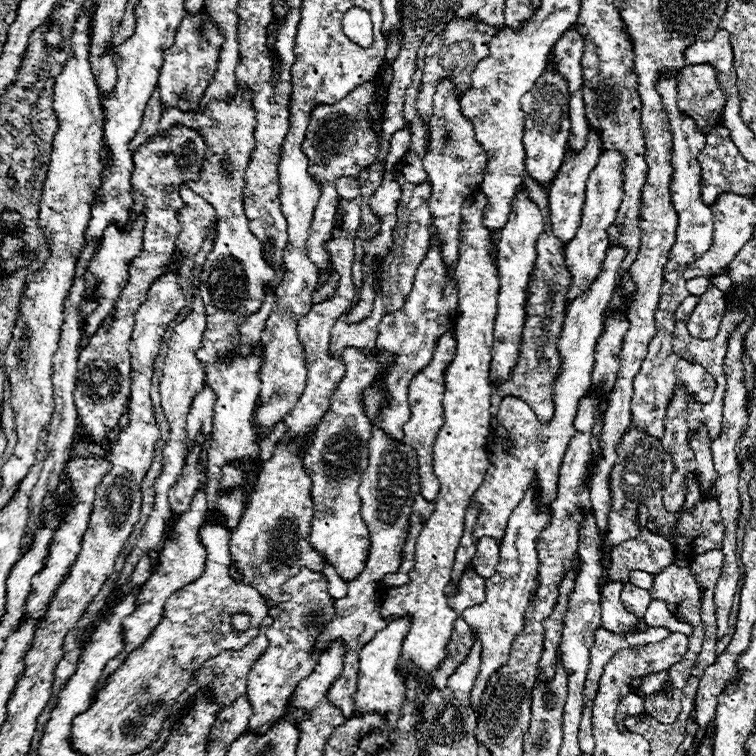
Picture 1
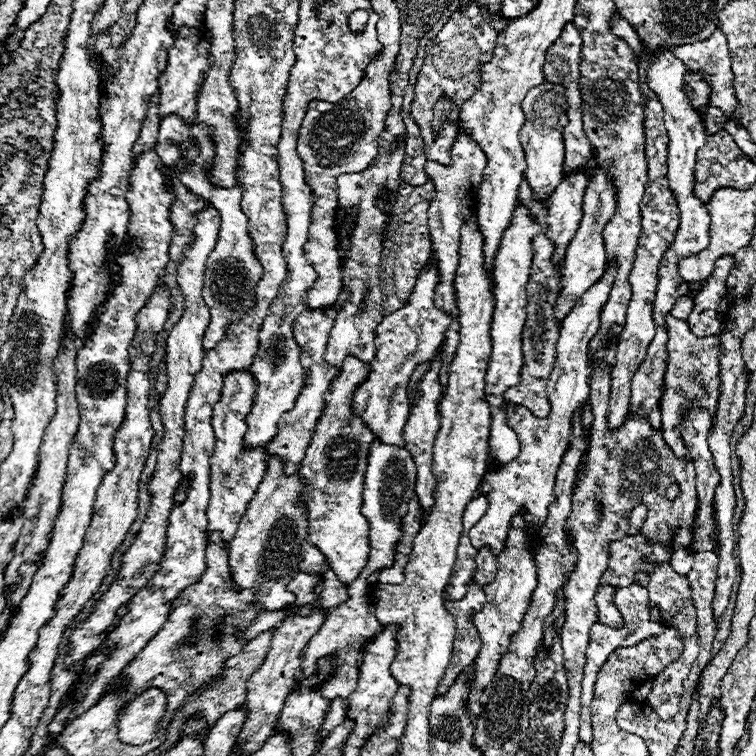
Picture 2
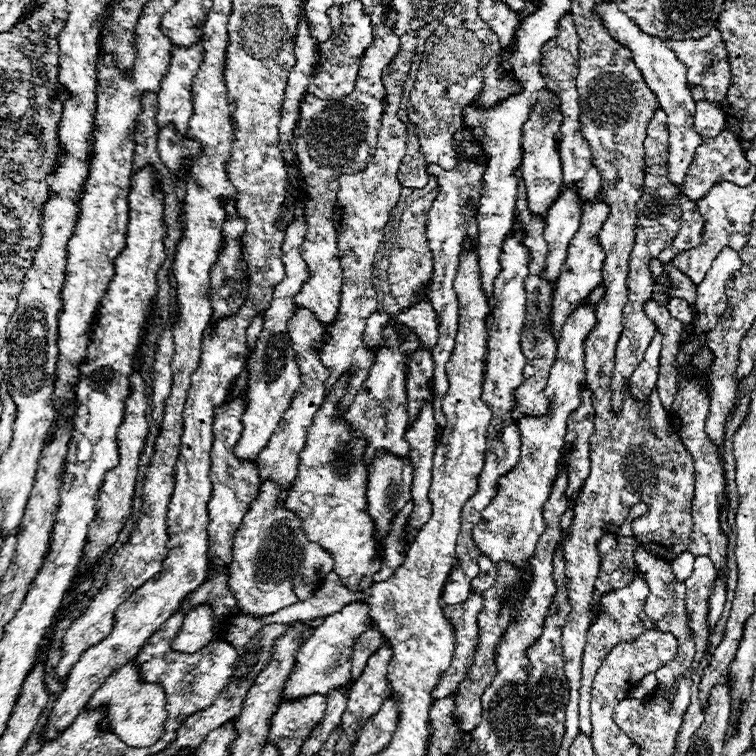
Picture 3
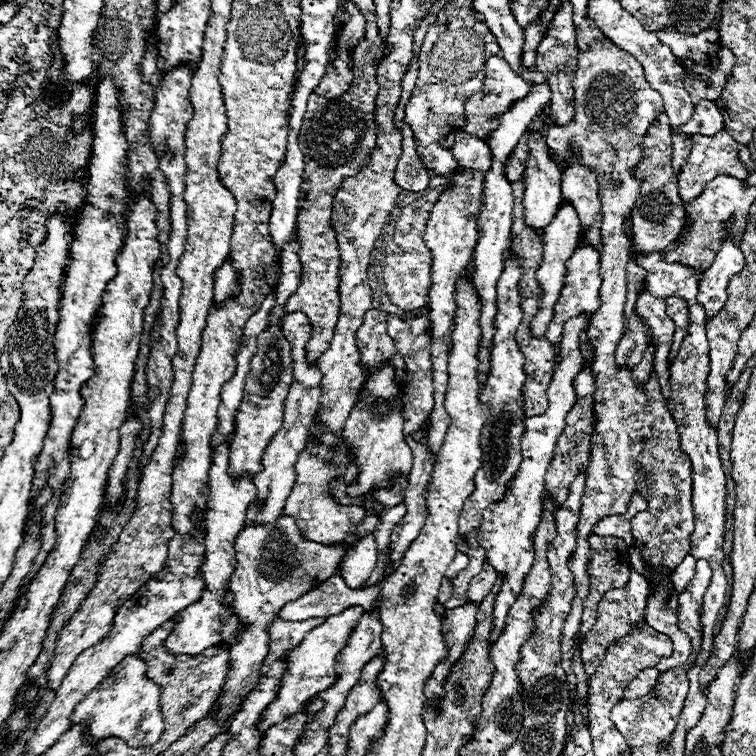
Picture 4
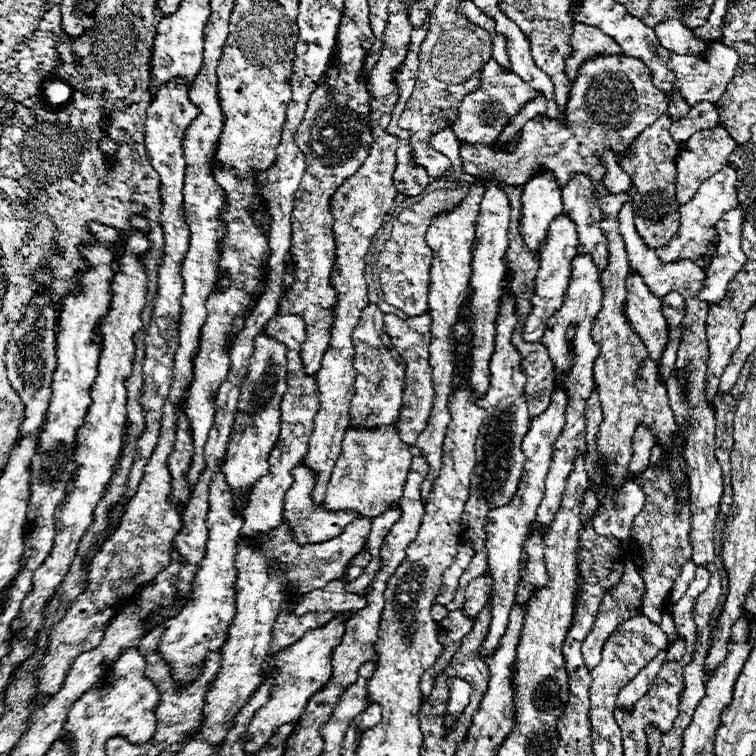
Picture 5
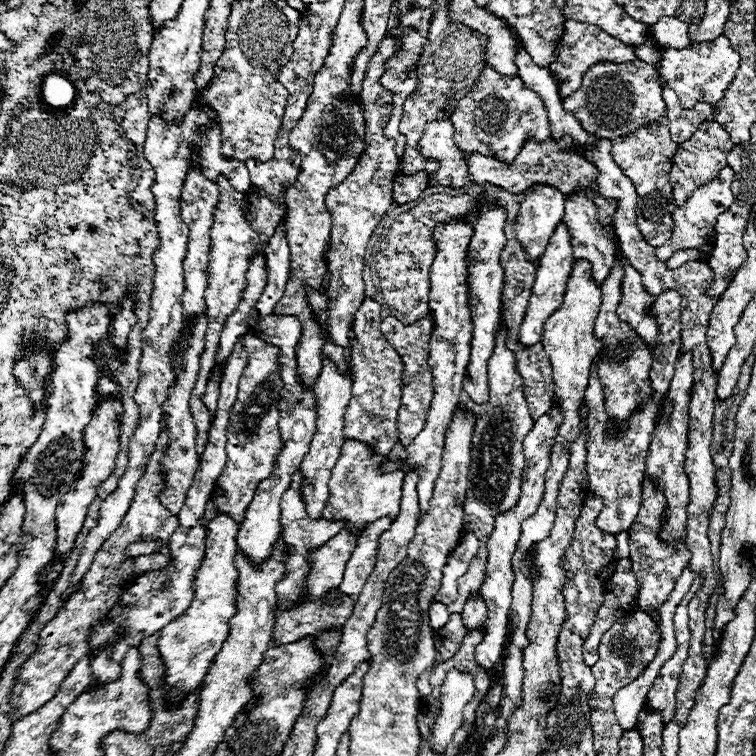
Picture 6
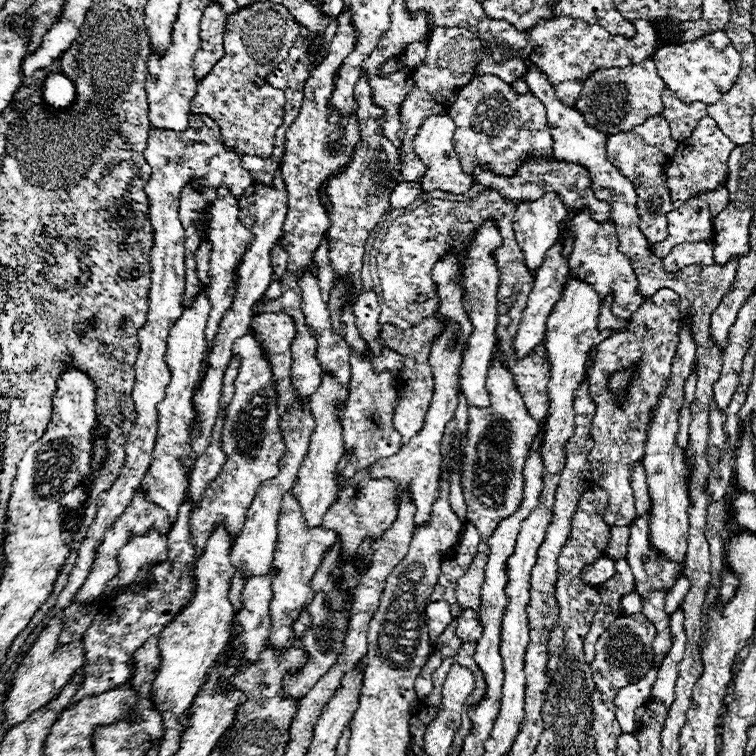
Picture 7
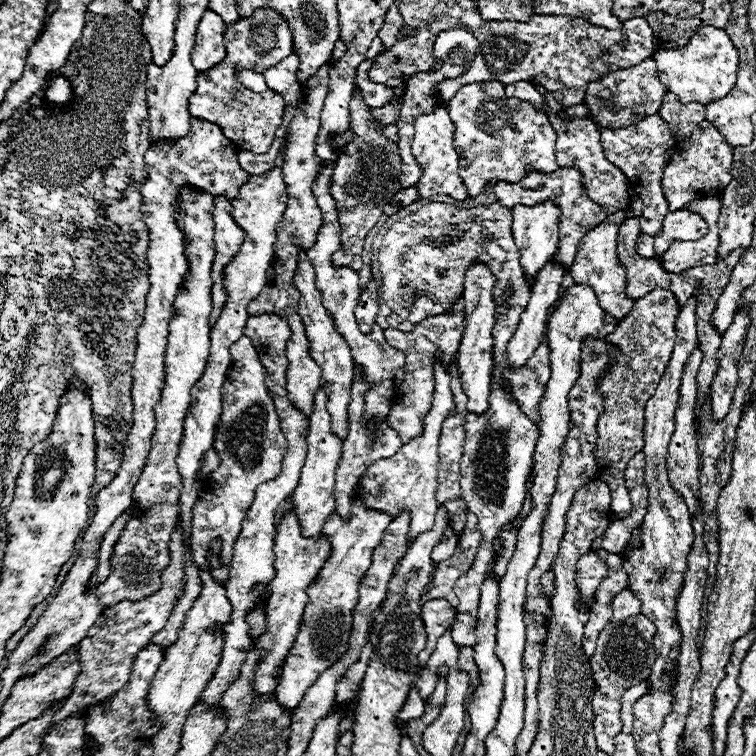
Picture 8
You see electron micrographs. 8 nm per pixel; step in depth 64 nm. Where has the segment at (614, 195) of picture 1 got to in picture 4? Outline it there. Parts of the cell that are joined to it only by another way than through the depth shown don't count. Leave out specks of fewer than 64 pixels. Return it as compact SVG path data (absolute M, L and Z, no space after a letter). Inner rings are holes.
M580 242L576 252L572 254L572 258L566 262L566 268L568 268L568 274L566 274L566 280L564 280L566 284L564 284L560 300L558 300L558 304L554 308L554 316L550 320L550 326L548 326L546 334L544 334L544 338L548 342L552 342L552 346L556 350L558 350L558 344L562 340L564 324L568 322L568 318L580 316L580 314L584 314L586 318L592 318L592 314L600 306L600 287L602 284L602 278L600 277L600 254L592 246L584 246Z

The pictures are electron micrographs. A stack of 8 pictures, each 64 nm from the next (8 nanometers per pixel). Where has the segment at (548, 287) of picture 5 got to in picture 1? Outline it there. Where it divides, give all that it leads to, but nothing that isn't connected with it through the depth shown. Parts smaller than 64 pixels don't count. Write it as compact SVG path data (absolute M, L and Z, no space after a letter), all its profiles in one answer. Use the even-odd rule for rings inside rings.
M592 130L588 134L588 144L586 148L580 152L580 154L572 154L572 152L566 152L564 156L564 162L556 174L556 180L548 192L548 208L550 208L550 224L552 224L552 234L556 238L562 238L564 244L568 244L578 226L580 226L580 218L582 218L582 206L584 206L584 190L586 190L586 180L592 172L592 168L596 166L598 162L598 156L600 156L600 138L598 134Z

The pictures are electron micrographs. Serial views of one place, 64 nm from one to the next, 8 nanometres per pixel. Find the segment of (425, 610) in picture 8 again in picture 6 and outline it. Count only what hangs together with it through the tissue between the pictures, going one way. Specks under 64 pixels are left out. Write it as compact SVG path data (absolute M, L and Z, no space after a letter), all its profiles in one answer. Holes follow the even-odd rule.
M432 602L430 610L428 610L428 616L430 616L430 626L432 626L434 632L438 632L450 620L448 606L442 604L442 602Z

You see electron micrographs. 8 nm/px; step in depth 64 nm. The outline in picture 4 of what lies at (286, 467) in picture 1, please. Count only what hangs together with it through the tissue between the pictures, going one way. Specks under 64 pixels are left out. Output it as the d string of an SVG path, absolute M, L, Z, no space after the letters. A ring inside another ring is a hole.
M282 516L274 524L248 526L236 536L236 566L230 578L230 592L234 594L234 614L240 620L236 642L230 650L230 670L216 700L216 720L224 724L234 716L244 698L254 690L262 676L262 662L268 654L268 626L276 620L284 604L314 590L326 578L340 574L340 564L348 552L346 544L318 544L304 540L290 516Z

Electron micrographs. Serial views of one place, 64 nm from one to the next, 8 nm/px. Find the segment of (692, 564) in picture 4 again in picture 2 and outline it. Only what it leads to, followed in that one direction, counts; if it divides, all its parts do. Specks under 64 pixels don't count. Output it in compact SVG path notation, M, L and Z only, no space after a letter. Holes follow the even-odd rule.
M676 550L672 554L670 566L674 566L674 570L678 570L678 574L688 574L692 570L692 562L694 562L692 552L688 552L688 550Z

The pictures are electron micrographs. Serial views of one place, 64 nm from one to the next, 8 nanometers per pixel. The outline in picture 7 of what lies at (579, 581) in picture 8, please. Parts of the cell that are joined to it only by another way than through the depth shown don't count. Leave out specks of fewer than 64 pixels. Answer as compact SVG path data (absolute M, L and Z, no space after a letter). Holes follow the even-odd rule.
M606 556L594 560L590 566L584 566L582 570L582 582L590 584L590 586L598 586L602 582L606 582L610 576L614 574L614 562Z

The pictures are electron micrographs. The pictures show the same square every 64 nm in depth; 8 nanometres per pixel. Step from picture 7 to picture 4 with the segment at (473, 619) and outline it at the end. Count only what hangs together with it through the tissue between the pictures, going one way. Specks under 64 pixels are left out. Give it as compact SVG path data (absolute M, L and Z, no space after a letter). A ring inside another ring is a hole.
M486 562L484 570L470 582L468 586L468 602L474 602L476 606L480 606L480 602L486 598L486 594L490 594L492 586L496 584L496 572L494 568Z

